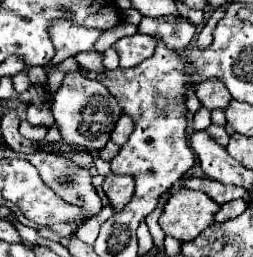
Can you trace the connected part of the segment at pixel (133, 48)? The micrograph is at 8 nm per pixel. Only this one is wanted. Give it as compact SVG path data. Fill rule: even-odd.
M134 34L128 38L120 38L118 42L114 42L112 46L118 56L120 56L120 66L122 68L132 68L138 66L140 62L144 62L146 58L150 58L156 50L156 40L154 36L146 36L146 34Z

